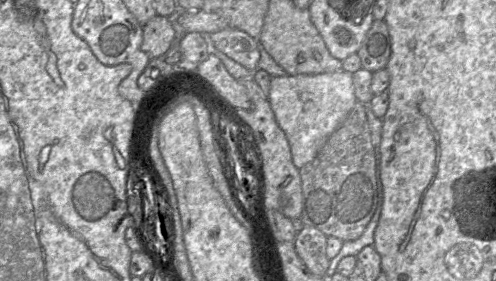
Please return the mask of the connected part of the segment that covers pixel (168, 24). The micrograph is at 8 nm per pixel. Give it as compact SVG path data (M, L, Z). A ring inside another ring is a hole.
M156 15L143 25L143 40L141 50L146 52L151 59L163 56L169 50L171 43L175 38L176 31L174 19L171 22L168 17Z

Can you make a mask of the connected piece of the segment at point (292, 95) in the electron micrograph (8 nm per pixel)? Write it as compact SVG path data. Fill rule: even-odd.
M340 70L313 75L272 77L268 101L288 140L292 162L300 169L316 157L353 109L357 99L352 74Z

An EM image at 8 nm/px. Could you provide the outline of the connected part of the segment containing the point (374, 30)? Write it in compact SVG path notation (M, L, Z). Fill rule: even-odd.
M374 20L357 52L363 69L374 73L384 69L391 55L391 39L384 20Z

